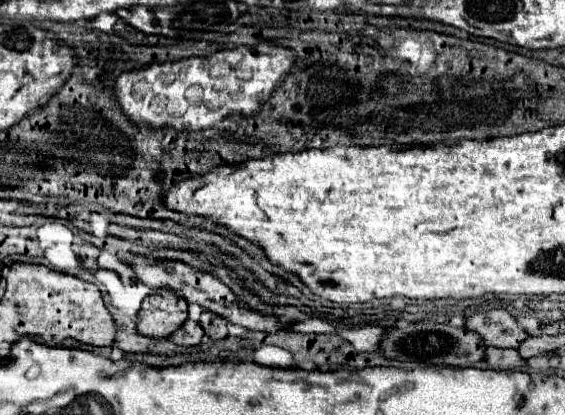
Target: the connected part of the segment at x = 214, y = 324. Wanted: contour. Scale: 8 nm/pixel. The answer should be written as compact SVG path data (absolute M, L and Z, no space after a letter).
M204 310L202 312L202 318L200 318L200 326L204 328L204 332L212 338L212 340L222 340L228 336L228 330L226 330L226 320Z

